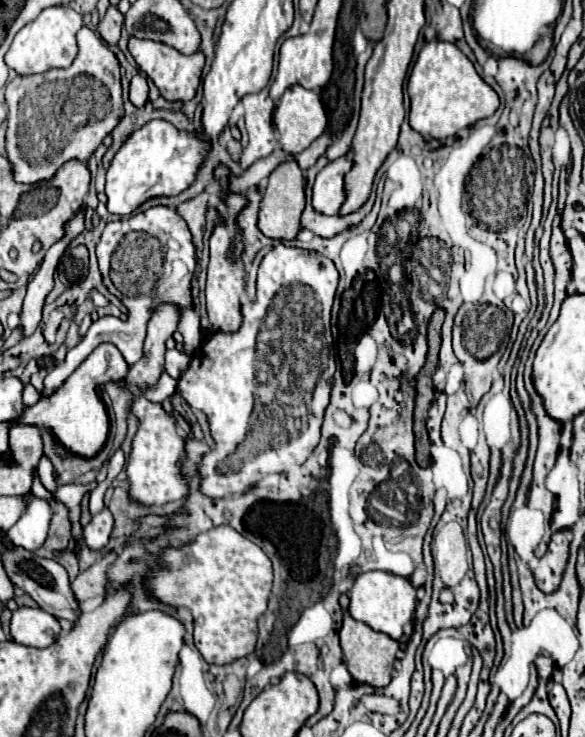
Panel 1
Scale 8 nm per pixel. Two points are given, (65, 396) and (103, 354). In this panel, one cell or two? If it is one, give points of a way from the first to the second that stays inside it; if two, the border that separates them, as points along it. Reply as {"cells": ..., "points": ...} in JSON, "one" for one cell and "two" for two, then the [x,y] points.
{"cells":"one","points":[[80,375]]}

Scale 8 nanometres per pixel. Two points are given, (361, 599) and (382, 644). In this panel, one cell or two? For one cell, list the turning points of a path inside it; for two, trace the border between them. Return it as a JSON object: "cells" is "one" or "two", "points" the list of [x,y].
{"cells":"two","points":[[348,593],[348,611],[356,621],[361,621],[374,629],[374,631],[385,633],[388,637],[398,640]]}

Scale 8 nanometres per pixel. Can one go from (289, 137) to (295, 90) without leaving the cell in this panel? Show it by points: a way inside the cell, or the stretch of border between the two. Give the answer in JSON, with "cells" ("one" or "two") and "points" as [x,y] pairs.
{"cells":"one","points":[[299,114]]}

